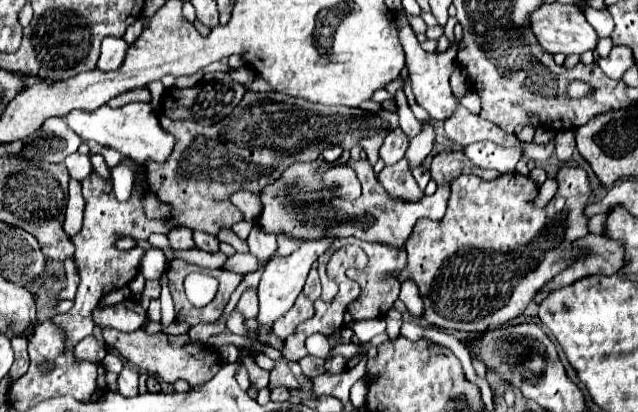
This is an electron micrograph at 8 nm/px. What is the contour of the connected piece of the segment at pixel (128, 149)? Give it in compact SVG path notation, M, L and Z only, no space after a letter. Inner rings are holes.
M129 103L119 109L103 105L95 111L71 111L67 115L67 125L83 141L97 141L99 145L117 149L123 157L131 157L137 165L145 165L145 161L165 163L175 147L173 135L161 127L159 117L153 113L153 107L149 103Z

